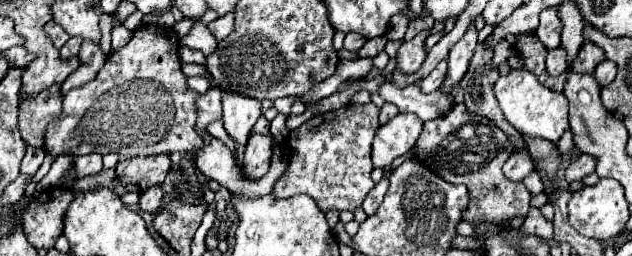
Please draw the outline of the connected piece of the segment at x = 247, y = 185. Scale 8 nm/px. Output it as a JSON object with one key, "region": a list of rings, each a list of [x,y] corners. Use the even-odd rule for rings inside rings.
{"region":[[[214,138],[212,144],[208,144],[204,152],[200,152],[200,172],[220,182],[238,198],[242,196],[244,200],[250,200],[250,198],[260,198],[264,194],[270,194],[272,184],[286,168],[286,160],[288,160],[288,154],[286,150],[282,150],[280,154],[276,154],[276,160],[272,162],[270,172],[260,182],[250,182],[244,176],[240,176],[240,168],[236,168],[236,160],[232,158],[230,150],[220,140]]]}

